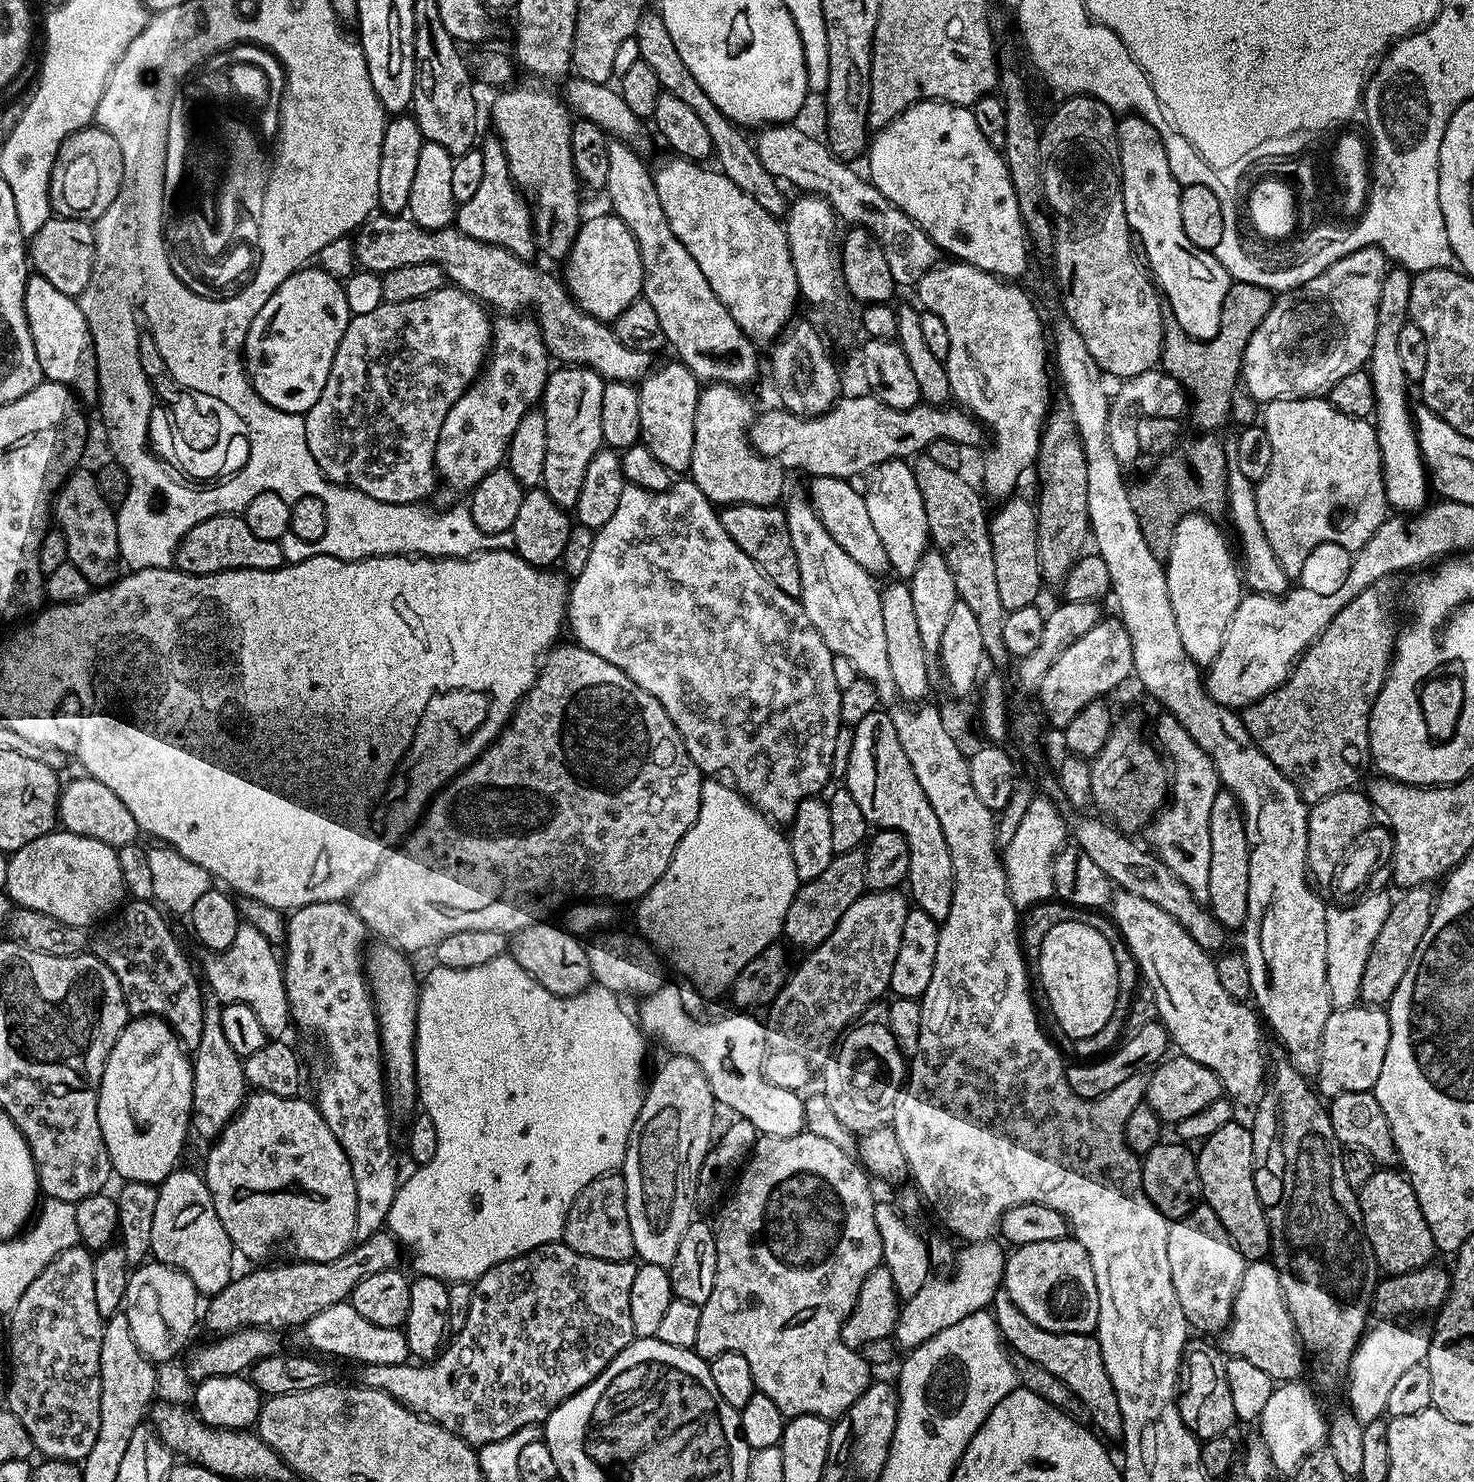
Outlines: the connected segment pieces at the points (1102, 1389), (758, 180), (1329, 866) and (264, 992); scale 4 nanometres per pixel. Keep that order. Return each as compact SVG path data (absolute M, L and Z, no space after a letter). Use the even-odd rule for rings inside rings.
M1003 1290L997 1292L990 1305L990 1311L996 1318L1000 1331L1000 1339L1016 1356L1025 1356L1030 1362L1042 1366L1042 1370L1050 1370L1054 1378L1066 1382L1074 1394L1086 1406L1087 1419L1091 1427L1105 1441L1119 1441L1124 1434L1122 1409L1118 1406L1118 1394L1110 1382L1110 1374L1106 1374L1106 1366L1102 1362L1102 1350L1095 1335L1086 1332L1051 1332L1042 1330L1042 1326L1034 1326L1014 1302L1010 1302L1010 1294Z
M648 10L641 15L635 39L640 41L641 60L646 62L646 66L654 69L654 75L658 78L661 89L674 94L674 98L679 98L681 102L686 102L686 106L694 110L698 122L706 125L706 130L710 133L715 167L723 172L726 178L730 178L730 182L734 182L738 190L750 194L750 198L754 198L754 202L758 202L762 210L766 210L771 216L783 217L790 207L789 201L787 199L784 201L785 189L781 187L776 177L770 174L770 170L762 166L762 160L756 153L755 143L744 133L747 131L741 125L728 120L726 114L722 114L722 110L718 110L718 106L710 102L706 90L698 86L694 74L690 74L686 62L682 62L681 56L678 55L678 49L670 39L670 30L666 30L666 22L660 17L659 11Z
M1360 790L1335 792L1330 794L1330 798L1322 798L1308 809L1308 870L1317 885L1333 883L1336 867L1349 846L1364 831L1373 827L1372 801L1363 791L1356 791Z
M241 923L234 942L226 946L226 950L205 955L202 976L212 987L211 995L221 1005L245 1004L254 1010L262 1030L266 1030L269 1038L284 1038L289 1034L292 1015L288 1005L288 991L284 985L284 970L277 949L262 934L262 930L254 930L254 926Z

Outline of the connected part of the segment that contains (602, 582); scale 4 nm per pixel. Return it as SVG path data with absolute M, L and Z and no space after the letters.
M680 478L664 492L642 490L638 486L625 483L622 498L606 526L595 529L594 547L582 574L578 574L568 589L566 601L566 624L574 635L575 643L581 648L606 658L610 666L618 666L622 674L630 677L646 694L650 694L666 710L666 714L679 730L690 758L700 767L701 773L716 778L725 772L736 791L742 793L749 802L763 812L769 820L780 826L791 825L798 806L804 800L819 797L829 787L832 780L832 759L834 758L834 738L842 726L840 718L840 687L834 682L833 654L822 642L822 634L806 618L804 605L797 597L782 594L770 578L740 549L738 542L722 530L719 511L698 490L691 479Z

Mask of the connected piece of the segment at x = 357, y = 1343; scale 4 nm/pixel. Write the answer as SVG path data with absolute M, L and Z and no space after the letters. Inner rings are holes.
M351 1302L335 1304L330 1310L322 1310L322 1314L314 1314L310 1322L302 1325L304 1340L309 1344L311 1351L323 1354L328 1358L341 1356L344 1360L357 1360L357 1365L377 1364L378 1366L394 1366L408 1364L410 1353L406 1334L403 1328L390 1326L374 1326L374 1322L366 1322L358 1310L354 1310ZM325 1352L325 1353L324 1353Z

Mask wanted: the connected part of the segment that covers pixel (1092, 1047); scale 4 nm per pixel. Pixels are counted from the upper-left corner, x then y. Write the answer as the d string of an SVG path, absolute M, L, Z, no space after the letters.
M1045 902L1027 909L1022 916L1020 943L1024 949L1024 959L1029 969L1036 970L1040 967L1042 942L1046 942L1046 934L1050 934L1050 930L1054 930L1054 926L1058 926L1062 922L1070 922L1071 920L1081 920L1084 924L1094 926L1094 930L1098 930L1098 934L1102 934L1102 938L1106 938L1106 942L1110 942L1110 950L1114 950L1114 962L1118 966L1118 998L1114 1006L1114 1014L1110 1018L1108 1025L1102 1030L1098 1030L1098 1034L1094 1034L1090 1038L1072 1041L1068 1036L1061 1035L1059 1037L1060 1040L1058 1040L1061 1049L1067 1050L1068 1047L1072 1047L1072 1052L1076 1055L1073 1057L1096 1058L1109 1050L1115 1049L1118 1041L1121 1039L1120 1031L1126 1028L1128 1011L1132 1005L1132 998L1136 995L1138 981L1141 979L1140 967L1137 966L1136 959L1132 957L1132 952L1128 949L1128 944L1124 941L1123 934L1120 933L1119 928L1116 927L1115 923L1107 915L1101 914L1096 910L1077 908L1063 902Z

